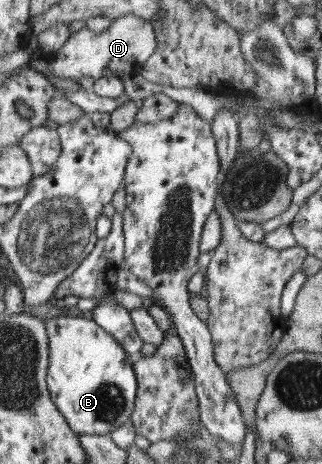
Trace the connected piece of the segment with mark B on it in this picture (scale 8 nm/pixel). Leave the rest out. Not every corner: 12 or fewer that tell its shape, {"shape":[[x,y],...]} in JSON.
{"shape":[[88,315],[47,320],[47,385],[79,435],[130,421],[133,365]]}

